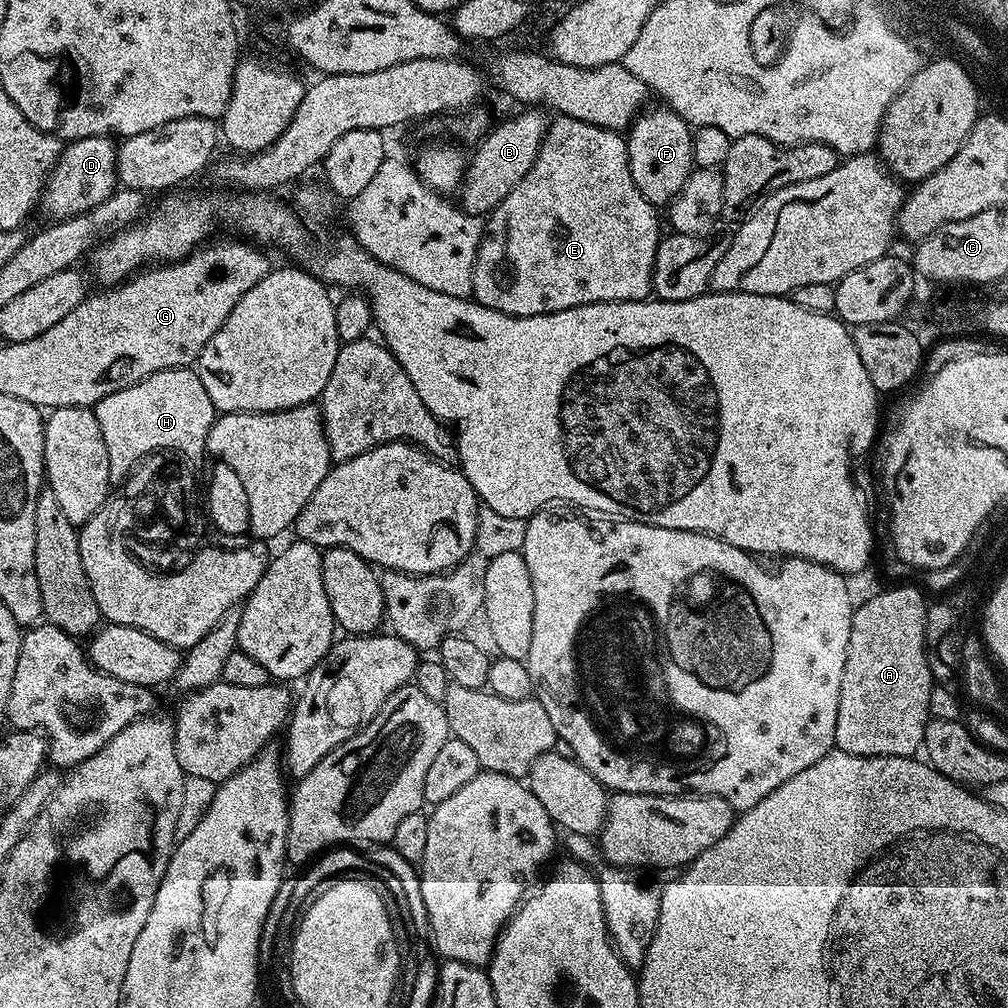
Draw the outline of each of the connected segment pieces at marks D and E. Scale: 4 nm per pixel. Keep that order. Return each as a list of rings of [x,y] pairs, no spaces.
[[[91,136],[71,141],[61,151],[56,167],[48,173],[48,180],[40,193],[39,211],[44,211],[49,221],[59,222],[106,202],[118,188],[116,156],[117,145],[112,136]]]
[[[557,115],[555,119],[549,123],[548,132],[538,150],[538,158],[534,166],[530,166],[526,178],[522,178],[522,182],[518,182],[518,186],[514,186],[514,190],[510,190],[510,194],[506,194],[506,198],[502,198],[500,205],[487,217],[484,236],[480,240],[480,249],[474,262],[472,296],[476,303],[487,308],[496,308],[507,316],[541,316],[570,310],[583,304],[649,299],[652,292],[654,258],[658,254],[662,231],[660,232],[660,220],[656,217],[657,209],[649,200],[642,198],[642,190],[634,186],[634,178],[628,165],[627,139],[621,133],[611,132],[609,128],[599,128],[578,118]]]

